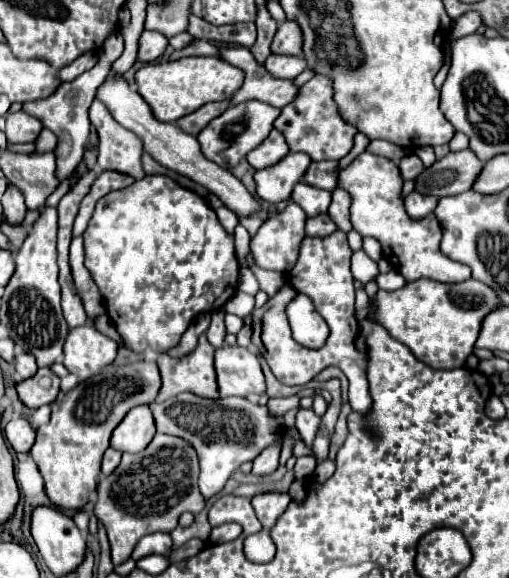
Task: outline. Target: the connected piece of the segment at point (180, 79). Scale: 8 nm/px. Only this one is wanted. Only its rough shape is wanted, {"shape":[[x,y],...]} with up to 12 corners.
{"shape":[[217,56],[145,64],[135,82],[175,122],[231,98],[243,72]]}

